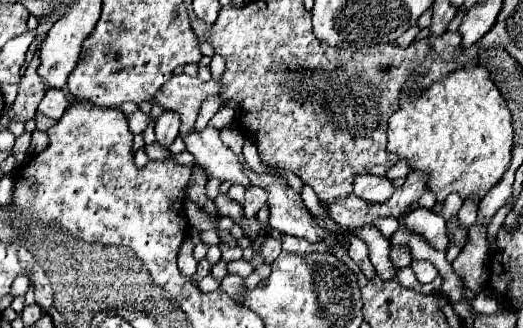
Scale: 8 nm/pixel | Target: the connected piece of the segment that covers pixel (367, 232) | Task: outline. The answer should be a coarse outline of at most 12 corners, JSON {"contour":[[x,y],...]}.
{"contour":[[344,228],[364,238],[370,261],[384,280],[394,278],[390,242],[374,228]]}

